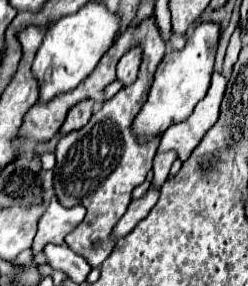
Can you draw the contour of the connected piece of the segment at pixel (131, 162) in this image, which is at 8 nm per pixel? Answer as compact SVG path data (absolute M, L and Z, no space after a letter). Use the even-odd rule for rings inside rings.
M146 18L144 22L130 24L126 32L122 32L116 42L110 46L109 50L102 57L94 71L82 82L76 90L68 94L60 94L54 98L54 102L40 104L36 102L24 116L24 122L18 130L20 138L28 138L34 142L46 142L50 140L62 126L68 110L80 102L82 98L92 98L92 100L104 100L102 92L104 86L116 80L116 65L121 56L134 48L142 48L142 64L138 72L138 80L130 84L128 88L122 88L114 98L104 102L104 106L92 114L88 124L80 130L74 130L72 134L66 134L60 138L56 146L56 168L54 168L54 192L58 200L64 206L76 206L82 204L88 212L86 218L80 222L80 226L66 236L66 244L80 256L84 256L94 268L98 268L112 252L114 240L110 240L114 224L124 216L130 200L132 200L132 190L144 182L148 170L152 168L156 146L158 146L158 136L148 140L146 144L138 144L136 138L130 132L130 124L138 110L142 108L148 90L154 79L156 64L162 60L166 46L160 36L156 18ZM100 240L100 248L94 248L94 242Z

